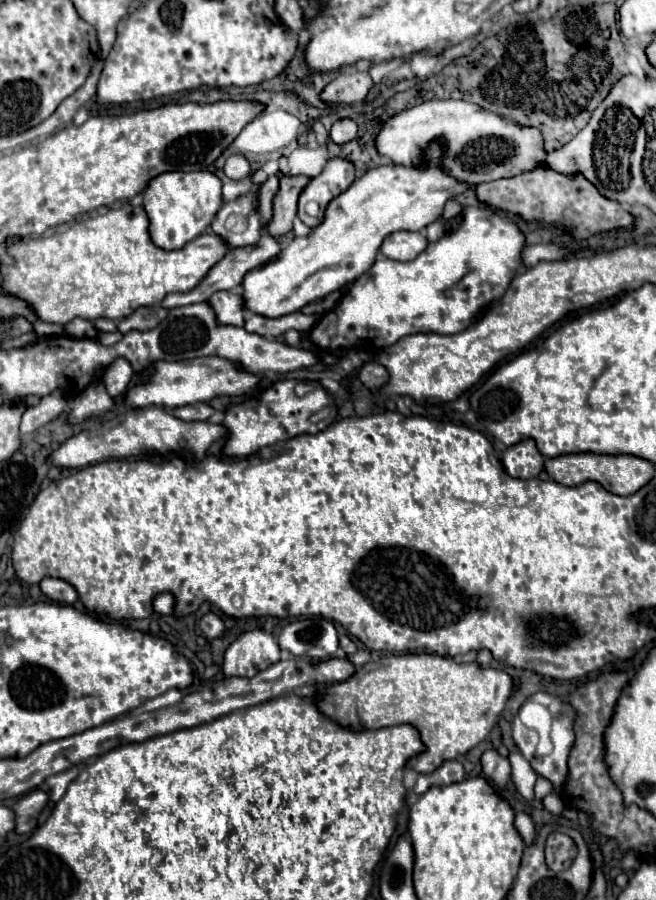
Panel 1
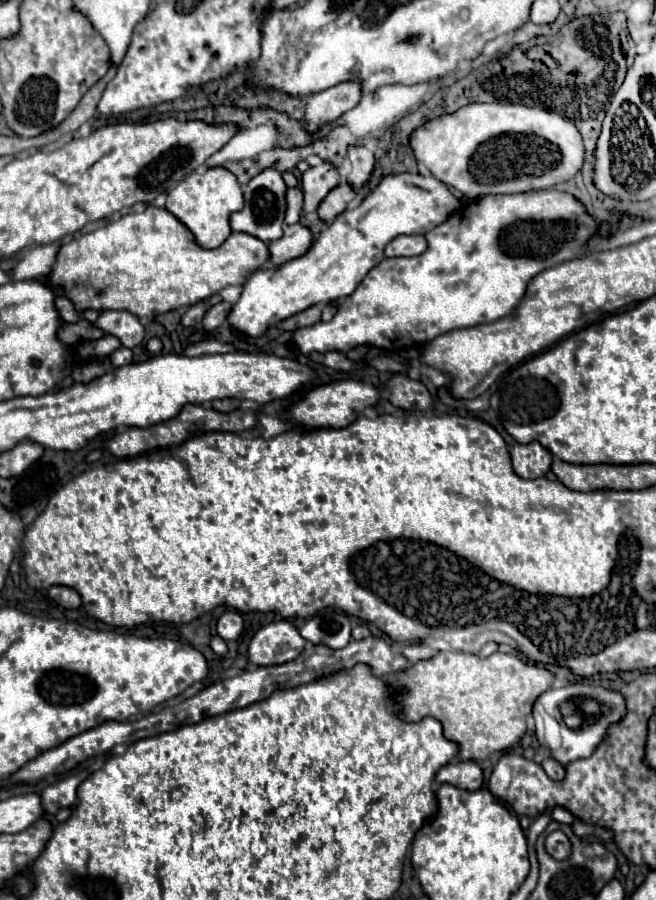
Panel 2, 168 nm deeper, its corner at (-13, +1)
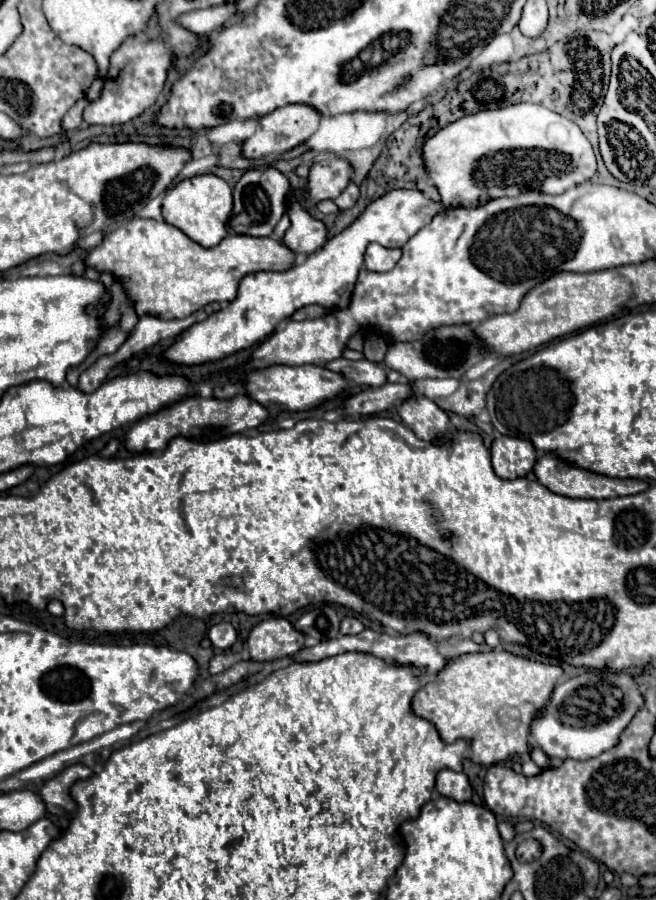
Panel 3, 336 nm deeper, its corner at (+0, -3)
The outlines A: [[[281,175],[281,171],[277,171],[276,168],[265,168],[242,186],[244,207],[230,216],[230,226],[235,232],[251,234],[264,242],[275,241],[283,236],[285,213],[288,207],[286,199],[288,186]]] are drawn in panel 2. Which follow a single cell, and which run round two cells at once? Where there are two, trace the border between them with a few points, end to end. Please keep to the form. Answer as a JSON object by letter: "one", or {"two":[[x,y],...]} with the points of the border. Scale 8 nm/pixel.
{"A":"one"}

